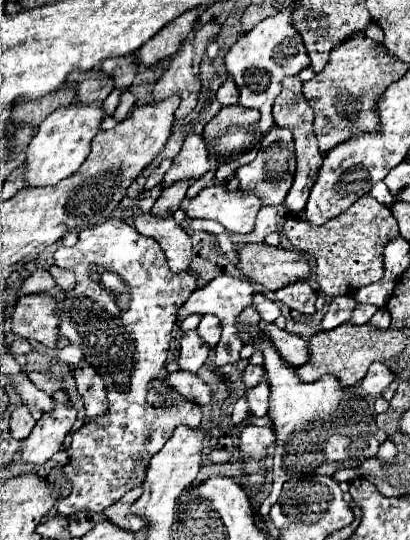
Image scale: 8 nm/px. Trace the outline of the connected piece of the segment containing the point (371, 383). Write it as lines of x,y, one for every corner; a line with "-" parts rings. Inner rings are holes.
372,363
366,377
360,381
358,393
360,395
380,395
392,381
394,381
394,375
388,367
384,367
382,363

